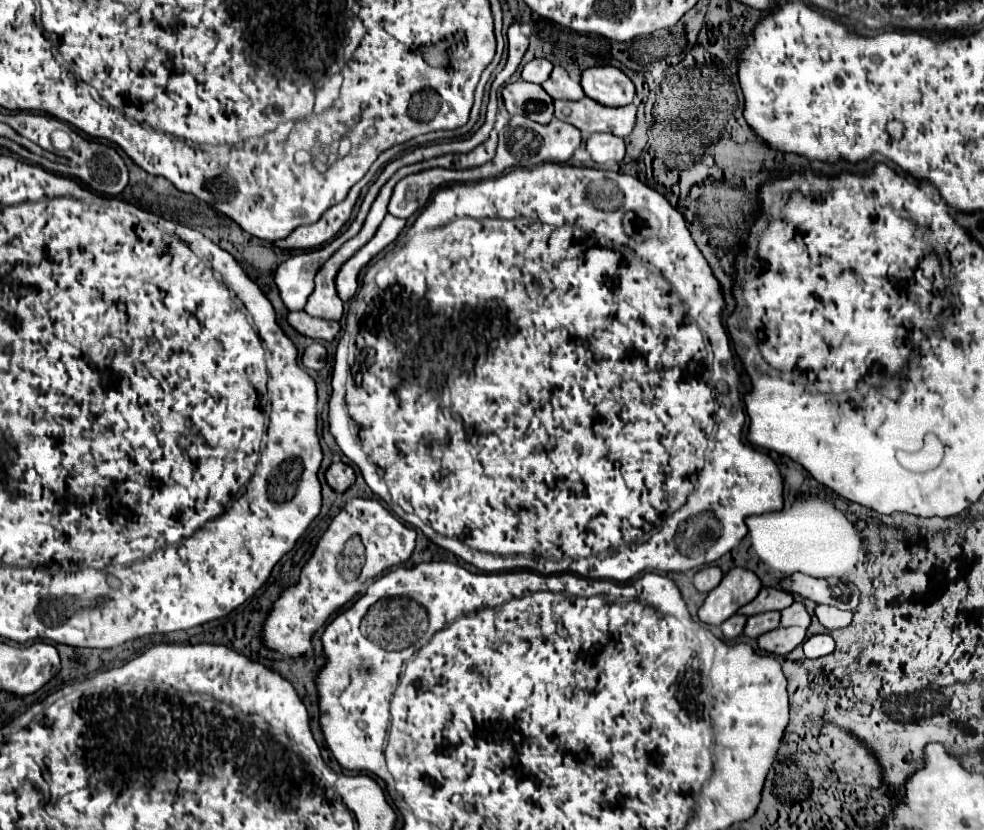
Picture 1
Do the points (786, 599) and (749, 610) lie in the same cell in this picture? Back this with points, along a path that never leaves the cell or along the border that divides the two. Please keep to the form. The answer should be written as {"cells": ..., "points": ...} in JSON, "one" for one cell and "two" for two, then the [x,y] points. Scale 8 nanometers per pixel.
{"cells":"one","points":[[767,603]]}

